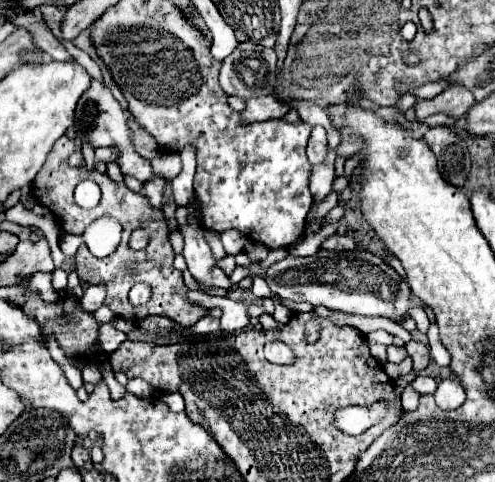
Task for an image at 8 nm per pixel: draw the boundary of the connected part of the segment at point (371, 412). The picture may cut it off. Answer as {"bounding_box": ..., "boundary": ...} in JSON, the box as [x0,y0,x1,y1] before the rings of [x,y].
{"bounding_box":[333,402,387,436],"boundary":[[[375,402],[370,408],[347,406],[347,408],[341,408],[335,412],[333,426],[341,428],[349,436],[357,436],[379,423],[385,416],[385,410],[387,410],[387,404],[383,404],[383,402]]]}

